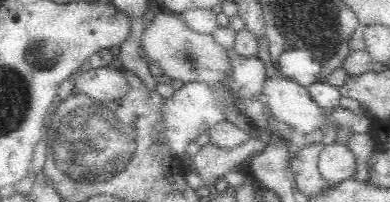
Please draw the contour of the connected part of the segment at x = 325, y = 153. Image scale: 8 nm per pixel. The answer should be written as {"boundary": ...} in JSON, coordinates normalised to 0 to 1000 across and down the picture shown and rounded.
{"boundary":[[[841,683],[818,752],[815,837],[828,881],[854,911],[900,886],[910,861],[910,767],[890,718]]]}

